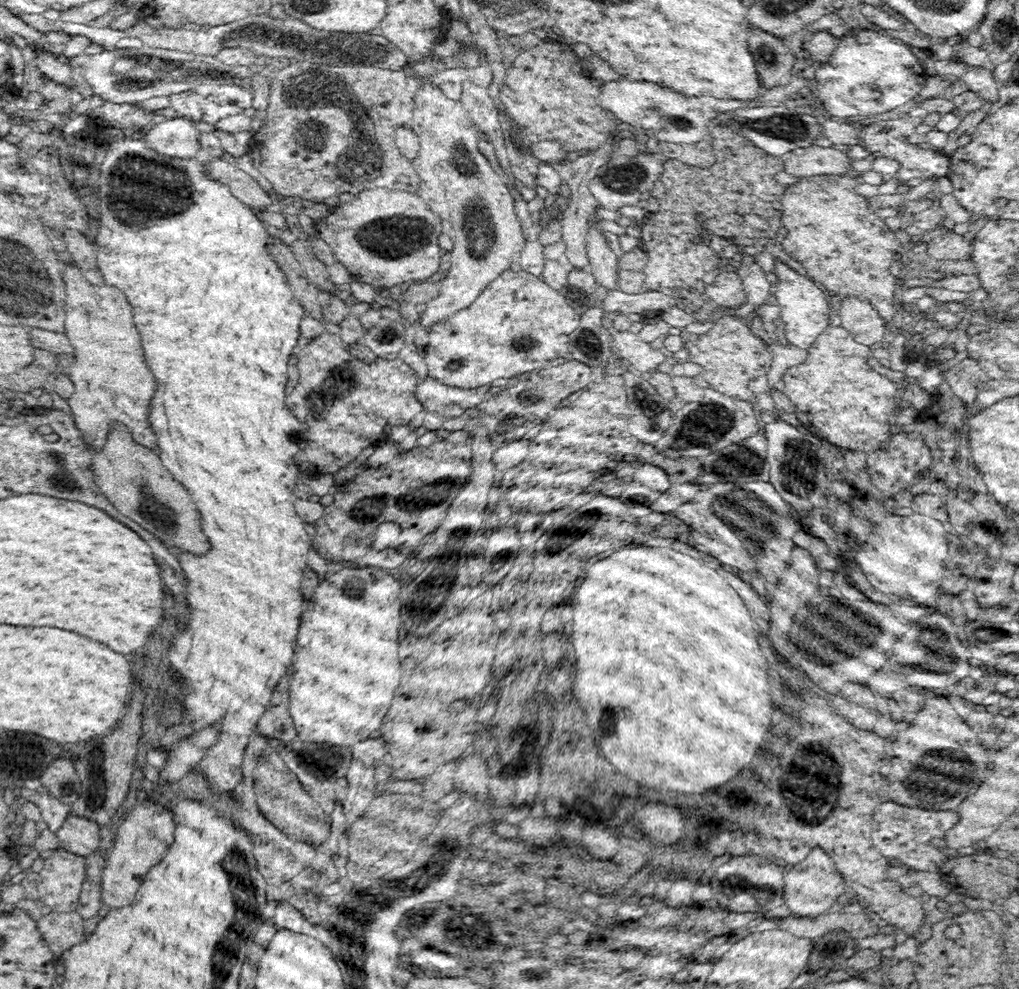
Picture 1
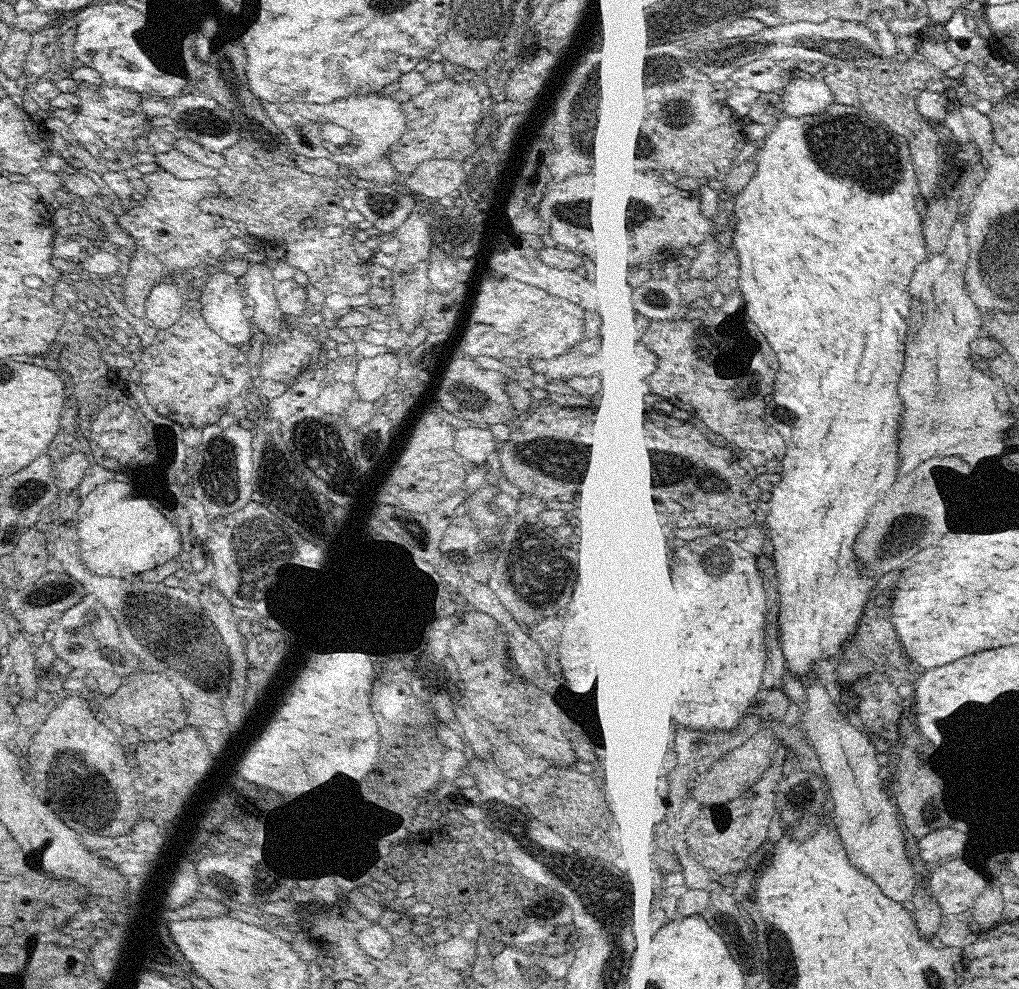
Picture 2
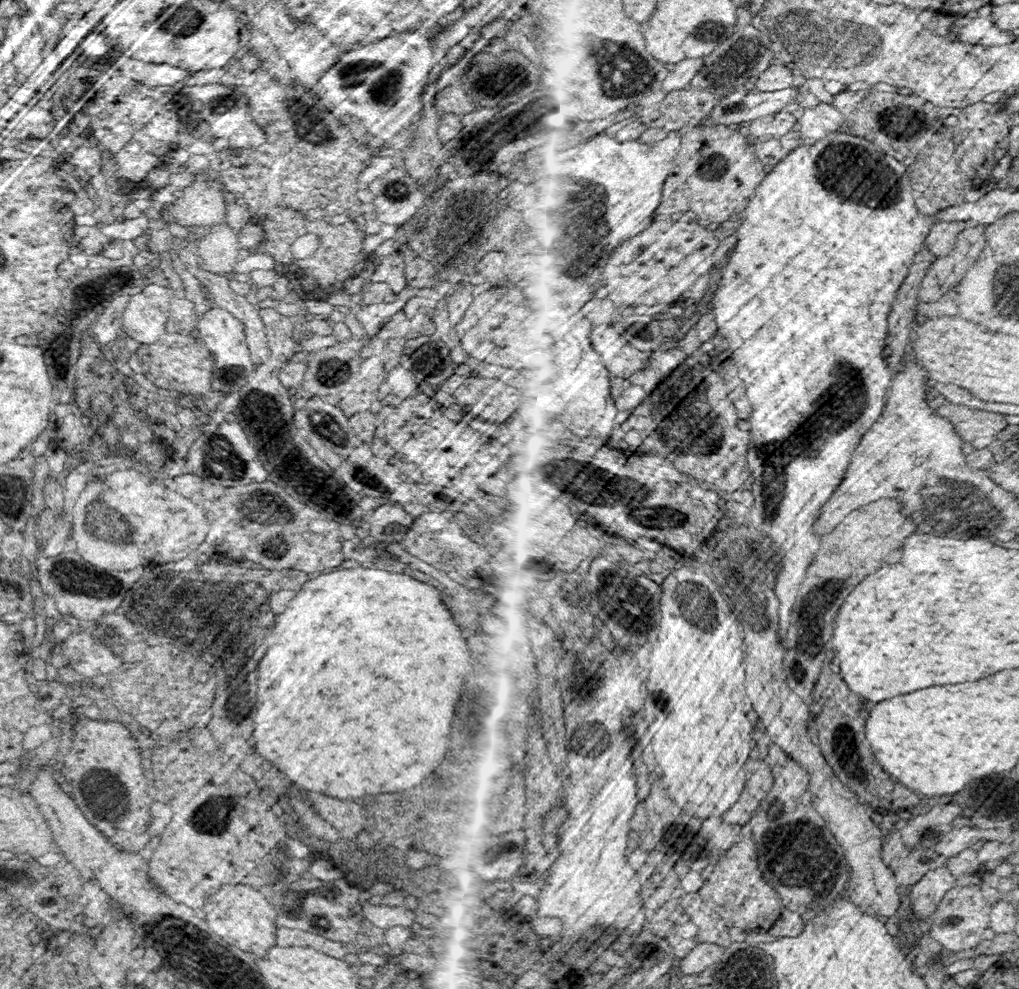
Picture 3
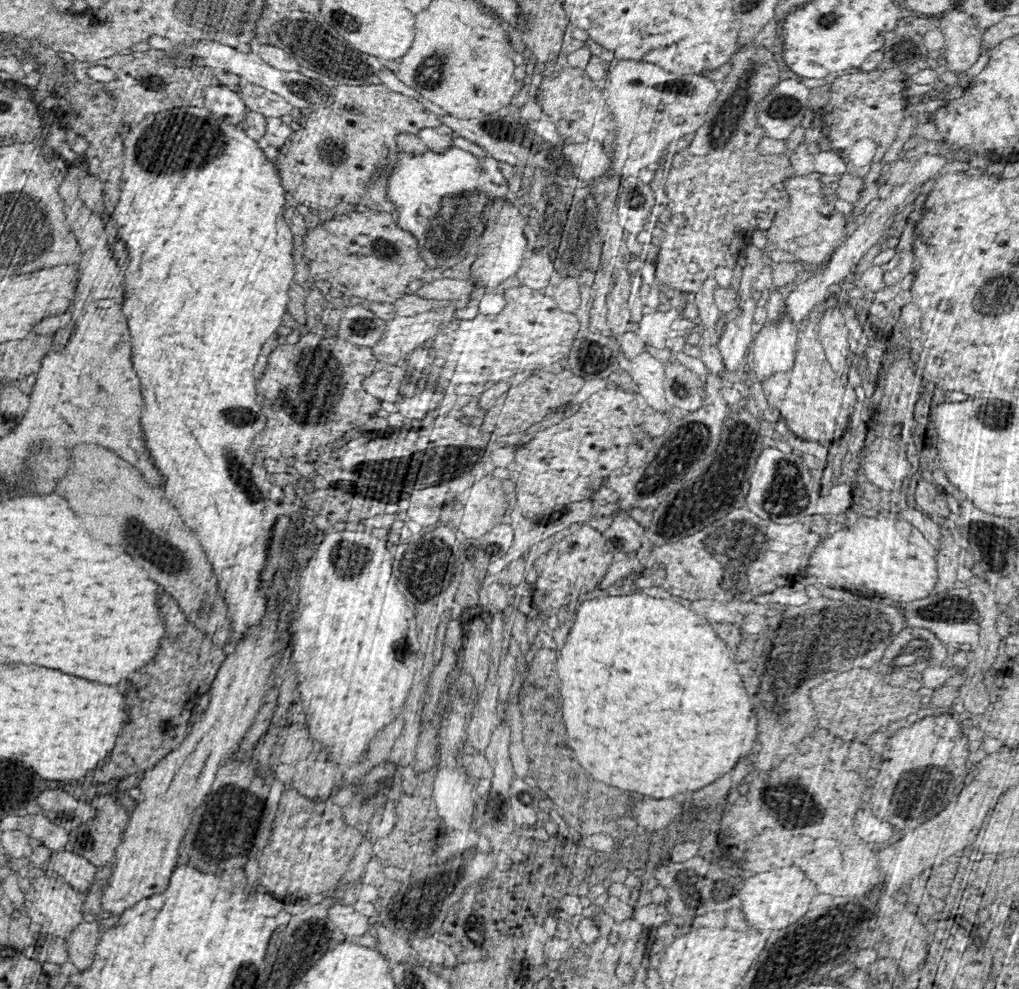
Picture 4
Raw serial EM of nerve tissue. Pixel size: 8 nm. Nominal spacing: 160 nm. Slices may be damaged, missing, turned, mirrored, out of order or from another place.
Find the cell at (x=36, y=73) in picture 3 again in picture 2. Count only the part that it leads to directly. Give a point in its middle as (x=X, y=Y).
(x=14, y=52)

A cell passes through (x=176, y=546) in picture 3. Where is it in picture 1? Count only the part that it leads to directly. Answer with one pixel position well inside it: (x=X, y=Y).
(x=906, y=560)

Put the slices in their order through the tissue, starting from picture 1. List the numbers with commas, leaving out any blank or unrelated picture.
1, 2, 4, 3

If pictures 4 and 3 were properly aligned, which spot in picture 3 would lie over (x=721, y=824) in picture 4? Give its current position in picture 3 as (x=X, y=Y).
(x=283, y=824)

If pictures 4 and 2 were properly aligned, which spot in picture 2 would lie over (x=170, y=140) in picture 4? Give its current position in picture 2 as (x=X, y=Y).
(x=861, y=143)

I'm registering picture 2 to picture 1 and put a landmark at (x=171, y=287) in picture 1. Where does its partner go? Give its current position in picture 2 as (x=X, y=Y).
(x=862, y=264)

